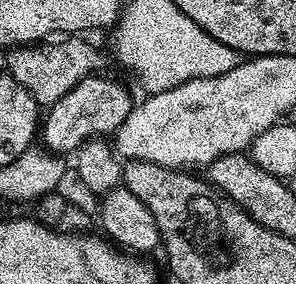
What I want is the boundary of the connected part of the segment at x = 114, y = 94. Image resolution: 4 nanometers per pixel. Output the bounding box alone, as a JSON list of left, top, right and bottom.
[40,73,136,157]

